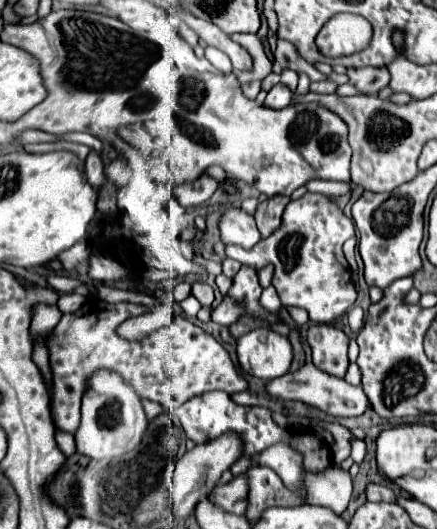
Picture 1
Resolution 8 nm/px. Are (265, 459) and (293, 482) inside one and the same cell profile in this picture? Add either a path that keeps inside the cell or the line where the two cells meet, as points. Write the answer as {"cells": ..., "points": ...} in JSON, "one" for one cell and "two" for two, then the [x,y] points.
{"cells":"one","points":[[286,462]]}

